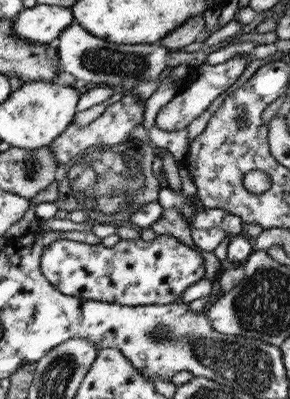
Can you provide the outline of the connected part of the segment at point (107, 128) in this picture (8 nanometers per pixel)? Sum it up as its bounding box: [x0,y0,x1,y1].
[49,94,145,166]

